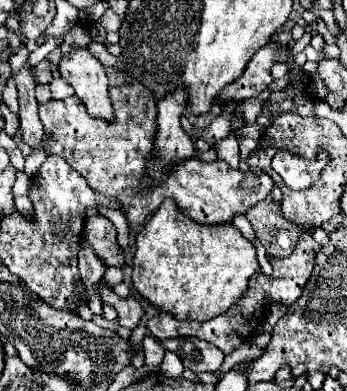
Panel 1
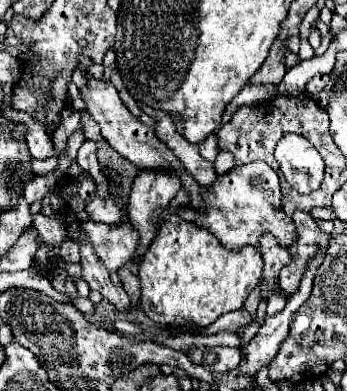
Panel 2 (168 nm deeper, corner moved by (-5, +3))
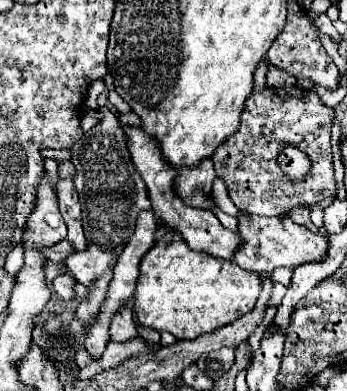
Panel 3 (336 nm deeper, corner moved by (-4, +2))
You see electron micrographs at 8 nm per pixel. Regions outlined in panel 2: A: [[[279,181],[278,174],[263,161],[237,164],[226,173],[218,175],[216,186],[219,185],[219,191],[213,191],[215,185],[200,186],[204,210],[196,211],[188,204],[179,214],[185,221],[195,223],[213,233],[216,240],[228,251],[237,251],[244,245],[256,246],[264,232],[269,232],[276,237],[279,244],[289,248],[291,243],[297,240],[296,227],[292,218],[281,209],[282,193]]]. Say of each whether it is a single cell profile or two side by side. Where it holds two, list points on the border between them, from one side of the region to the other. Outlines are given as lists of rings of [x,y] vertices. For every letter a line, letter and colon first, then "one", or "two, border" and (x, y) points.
A: one

